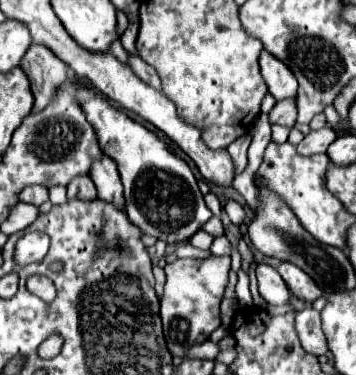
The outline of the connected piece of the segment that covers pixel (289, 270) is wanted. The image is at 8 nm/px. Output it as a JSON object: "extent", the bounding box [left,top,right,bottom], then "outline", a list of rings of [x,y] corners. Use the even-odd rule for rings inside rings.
{"extent":[277,262,321,302],"outline":[[[281,262],[281,266],[277,268],[277,272],[281,274],[281,278],[285,280],[287,288],[291,290],[291,294],[299,300],[305,300],[305,302],[313,302],[317,298],[321,298],[321,288],[301,270],[297,268],[295,264],[291,262]]]}

